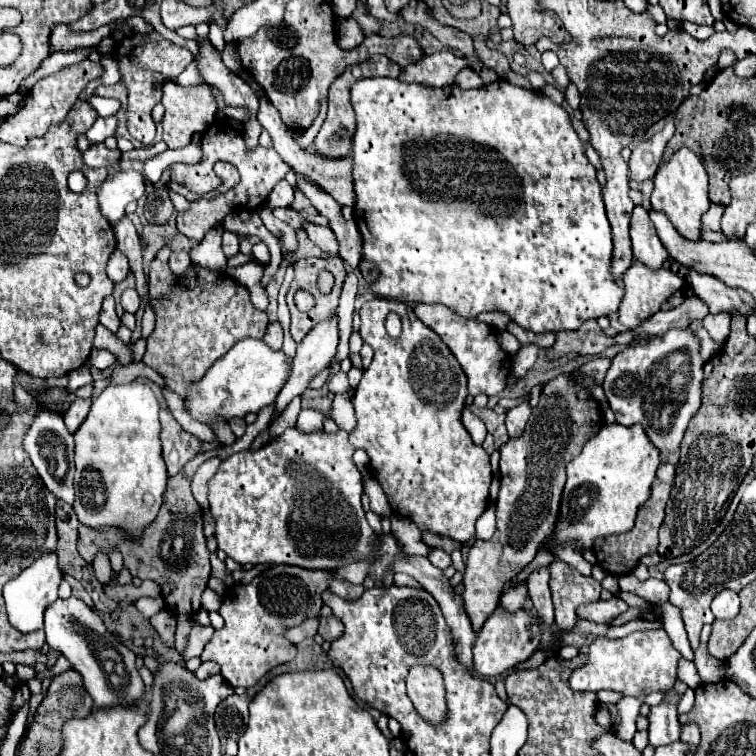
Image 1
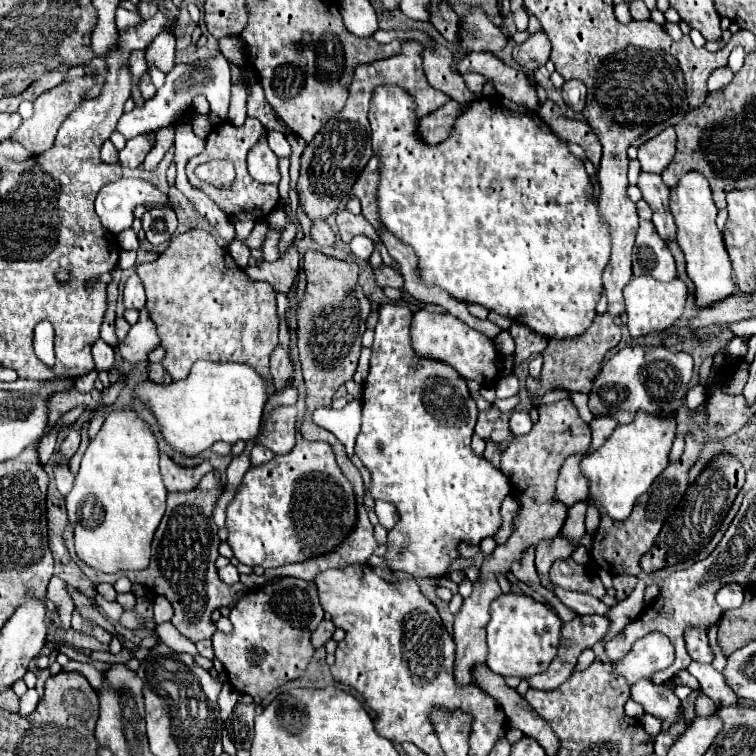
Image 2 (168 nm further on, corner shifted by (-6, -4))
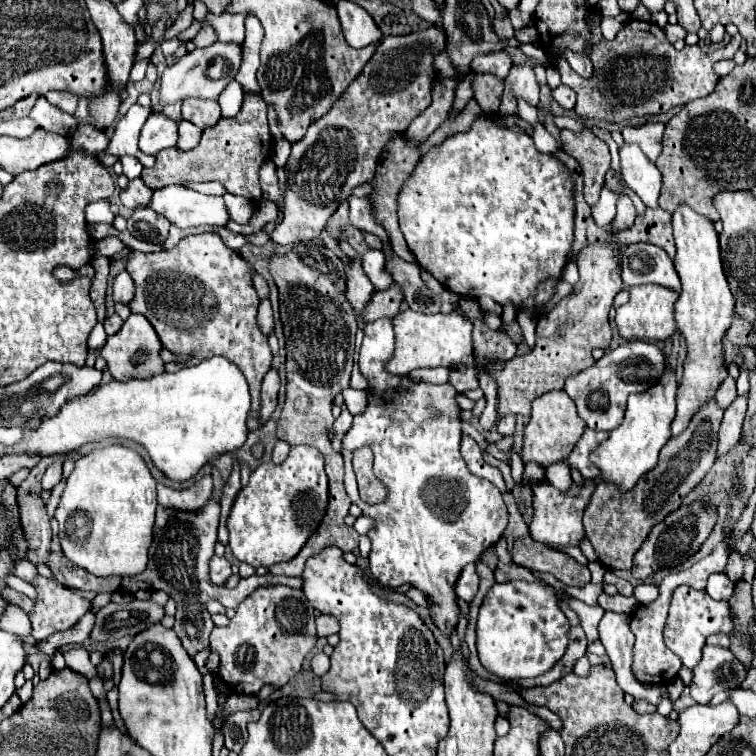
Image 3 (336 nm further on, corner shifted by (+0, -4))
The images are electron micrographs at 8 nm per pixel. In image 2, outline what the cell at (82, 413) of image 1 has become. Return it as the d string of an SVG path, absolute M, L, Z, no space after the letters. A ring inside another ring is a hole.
M70 428L70 432L66 434L66 438L64 438L62 446L60 446L60 452L62 452L66 458L70 458L70 456L78 450L80 438L82 438L82 432L80 432L78 428Z

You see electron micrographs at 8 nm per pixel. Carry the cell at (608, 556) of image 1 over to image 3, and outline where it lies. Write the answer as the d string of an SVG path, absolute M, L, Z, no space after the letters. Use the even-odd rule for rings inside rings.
M710 400L688 424L688 428L678 436L670 438L660 452L658 464L626 492L626 496L618 496L618 488L614 484L600 482L590 506L584 512L584 528L586 536L592 542L600 562L608 570L630 570L632 558L650 534L650 528L658 524L666 514L680 508L684 496L706 476L716 460L718 446L718 428L722 422L724 410L718 408L714 400Z

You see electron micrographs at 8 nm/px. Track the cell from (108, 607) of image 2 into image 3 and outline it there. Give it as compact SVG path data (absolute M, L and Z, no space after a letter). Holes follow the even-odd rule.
M36 576L32 586L36 588L36 600L28 618L34 640L44 640L58 630L72 628L90 610L86 598L52 578Z

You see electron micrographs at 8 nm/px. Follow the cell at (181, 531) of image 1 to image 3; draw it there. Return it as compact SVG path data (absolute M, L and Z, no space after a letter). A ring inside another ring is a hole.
M208 500L204 510L198 514L176 512L176 510L158 506L156 524L154 524L154 542L150 546L148 568L142 574L136 574L132 578L118 578L118 576L98 578L98 576L74 566L70 560L64 558L64 554L60 550L58 522L52 518L52 548L50 548L46 566L52 570L54 578L60 584L64 584L66 588L90 590L90 592L130 592L130 594L134 594L136 590L164 590L178 604L174 632L178 634L178 638L184 644L184 648L188 650L188 654L194 656L196 652L208 648L208 636L214 628L214 624L210 620L210 612L206 610L206 604L210 600L218 600L226 608L236 608L258 586L286 585L296 589L303 587L302 577L276 575L270 574L270 572L264 576L254 574L250 578L242 578L234 590L212 584L208 578L208 562L210 562L210 556L214 554L218 518L220 518L220 504L216 500Z

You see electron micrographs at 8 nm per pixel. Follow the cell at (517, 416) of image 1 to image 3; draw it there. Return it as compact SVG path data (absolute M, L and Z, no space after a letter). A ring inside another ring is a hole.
M508 414L508 416L504 416L504 418L498 420L496 430L498 430L502 436L512 436L512 434L514 434L514 426L516 426L516 414Z

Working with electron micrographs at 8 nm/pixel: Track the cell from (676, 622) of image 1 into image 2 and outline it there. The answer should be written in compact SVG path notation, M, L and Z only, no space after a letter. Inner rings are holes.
M690 662L688 672L692 676L698 678L700 682L700 690L710 696L714 700L716 706L730 706L738 700L738 696L726 686L726 680L720 672L716 672L712 668L712 664L698 664L698 662Z

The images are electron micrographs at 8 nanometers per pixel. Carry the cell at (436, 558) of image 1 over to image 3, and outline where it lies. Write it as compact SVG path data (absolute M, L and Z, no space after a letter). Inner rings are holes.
M474 564L466 566L466 568L462 570L462 574L460 574L458 584L456 584L456 594L458 594L458 598L462 598L464 602L470 604L472 598L476 596L476 592L478 592L478 584L480 584L480 578L478 578L478 574L476 574Z

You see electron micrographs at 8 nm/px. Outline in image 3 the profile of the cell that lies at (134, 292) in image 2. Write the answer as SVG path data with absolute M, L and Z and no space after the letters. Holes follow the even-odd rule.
M120 272L116 278L114 278L114 302L122 302L122 304L128 304L134 296L134 282L132 278L128 276L128 272Z

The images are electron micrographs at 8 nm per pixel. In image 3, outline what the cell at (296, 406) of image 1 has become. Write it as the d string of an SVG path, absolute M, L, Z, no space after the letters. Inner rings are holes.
M204 232L182 238L172 250L154 254L130 252L126 272L136 284L134 300L130 300L128 306L132 312L142 312L148 318L164 348L194 358L224 356L242 370L252 396L252 412L246 426L248 430L258 430L260 384L270 370L272 352L266 336L256 324L260 300L252 286L252 264L224 246L220 236Z

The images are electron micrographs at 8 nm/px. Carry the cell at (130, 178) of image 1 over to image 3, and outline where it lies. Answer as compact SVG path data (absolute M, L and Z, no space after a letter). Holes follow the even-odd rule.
M98 200L94 204L86 206L86 220L88 222L104 222L104 224L112 224L114 222L114 214L110 210L110 202L108 200Z

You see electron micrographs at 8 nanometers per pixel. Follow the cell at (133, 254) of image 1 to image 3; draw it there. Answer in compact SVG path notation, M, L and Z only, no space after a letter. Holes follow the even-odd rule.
M130 314L128 320L122 324L122 328L114 334L108 336L104 346L100 350L90 350L86 364L94 366L94 360L102 356L108 364L108 370L114 380L132 380L132 378L150 378L154 374L164 372L164 360L160 358L162 352L162 342L158 340L158 334L154 328L148 324L148 320L142 314Z

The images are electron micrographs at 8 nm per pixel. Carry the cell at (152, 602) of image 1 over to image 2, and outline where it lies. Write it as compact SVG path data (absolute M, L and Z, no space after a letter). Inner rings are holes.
M156 596L156 598L154 598L154 618L156 618L156 622L158 622L158 624L168 622L168 620L172 618L172 614L174 614L172 604L170 604L166 598Z

